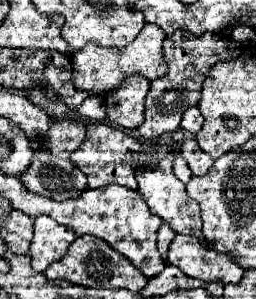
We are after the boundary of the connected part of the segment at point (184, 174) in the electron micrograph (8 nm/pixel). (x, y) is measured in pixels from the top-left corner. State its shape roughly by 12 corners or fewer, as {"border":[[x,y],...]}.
{"border":[[182,151],[174,155],[174,173],[182,183],[192,177]]}

